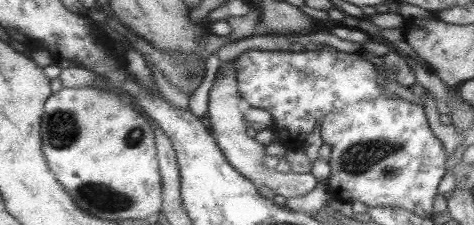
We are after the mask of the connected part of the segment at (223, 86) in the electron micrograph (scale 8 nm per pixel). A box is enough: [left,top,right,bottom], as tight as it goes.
[205,61,316,198]

